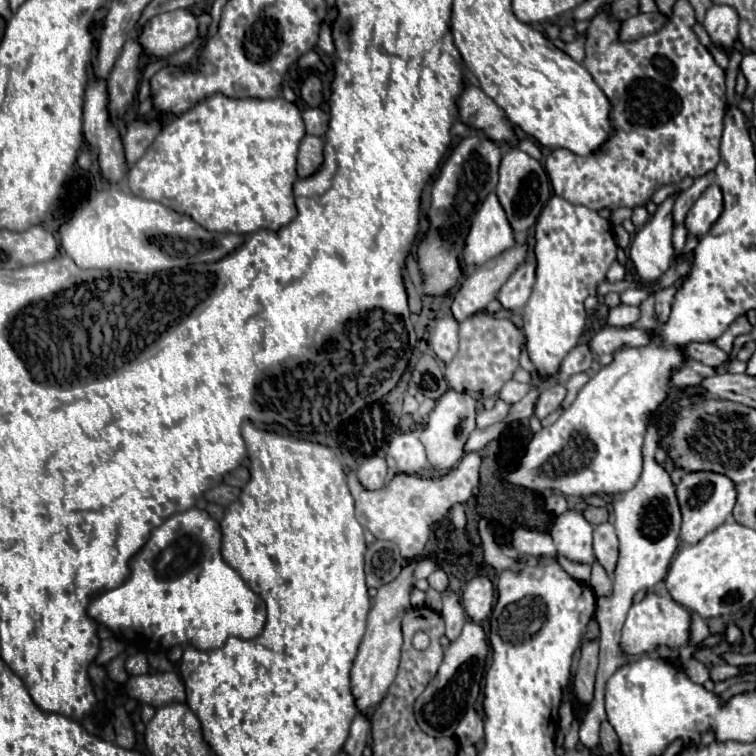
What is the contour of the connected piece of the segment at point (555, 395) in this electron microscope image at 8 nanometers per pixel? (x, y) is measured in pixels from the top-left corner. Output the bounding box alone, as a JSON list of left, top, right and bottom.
[536,383,566,419]

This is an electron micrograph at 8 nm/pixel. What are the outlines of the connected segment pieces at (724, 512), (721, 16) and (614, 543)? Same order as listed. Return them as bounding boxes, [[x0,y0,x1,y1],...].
[[676,471,736,545],[704,5,738,49],[594,523,618,571]]

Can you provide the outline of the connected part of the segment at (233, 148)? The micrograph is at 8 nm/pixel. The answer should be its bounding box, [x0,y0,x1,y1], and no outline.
[128,93,304,235]

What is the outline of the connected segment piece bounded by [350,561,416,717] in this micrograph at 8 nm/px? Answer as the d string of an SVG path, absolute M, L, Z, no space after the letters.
M410 561L402 567L400 575L382 585L372 601L372 609L368 613L368 623L366 623L366 633L360 643L358 655L354 659L354 667L350 673L352 679L352 695L356 697L356 705L362 713L372 717L374 709L382 701L384 693L388 691L390 683L396 677L398 663L400 663L400 649L402 649L402 617L410 609L410 591L414 587L414 569L416 561Z

